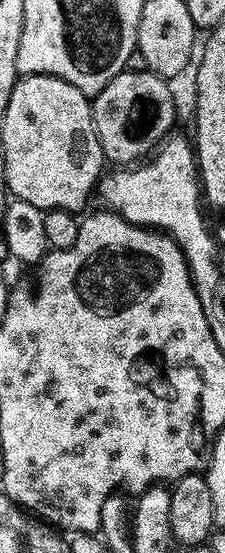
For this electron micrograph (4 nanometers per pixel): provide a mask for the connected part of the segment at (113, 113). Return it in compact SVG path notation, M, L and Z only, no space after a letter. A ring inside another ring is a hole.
M149 69L141 70L121 71L92 99L96 137L100 137L103 156L114 165L134 165L149 156L156 144L167 138L169 127L174 123L174 99L166 84L169 82Z

